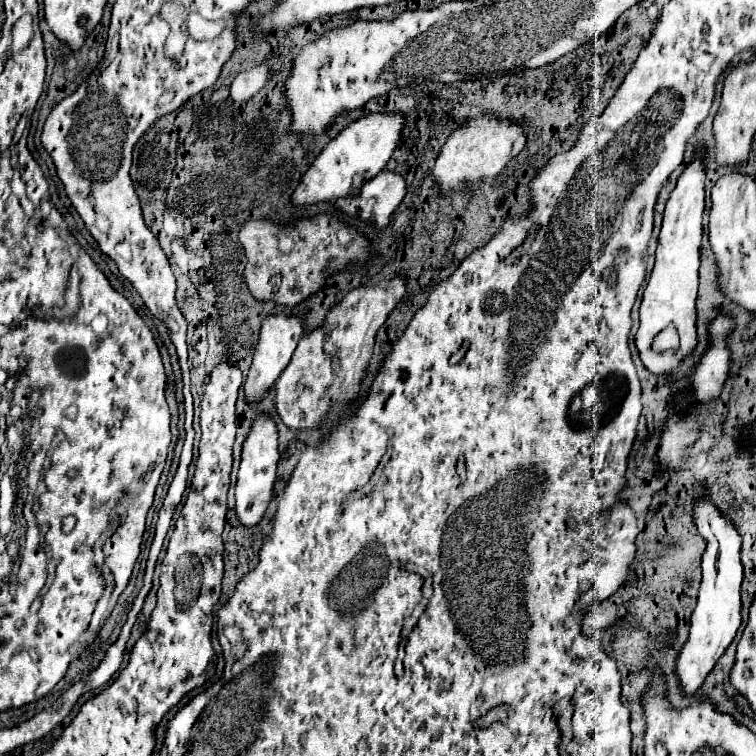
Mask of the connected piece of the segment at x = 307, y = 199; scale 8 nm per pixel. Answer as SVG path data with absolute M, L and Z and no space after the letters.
M374 113L350 123L314 159L306 175L300 179L298 189L292 193L290 203L294 207L304 207L322 201L334 201L338 197L346 197L352 191L354 177L362 177L362 181L370 181L372 177L376 177L396 149L400 141L402 125L404 125L404 115L400 113L384 113L384 115Z

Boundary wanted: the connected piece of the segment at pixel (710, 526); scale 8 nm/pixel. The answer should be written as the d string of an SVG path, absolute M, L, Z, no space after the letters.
M700 487L700 495L692 501L692 519L700 537L706 541L702 553L702 585L698 591L698 603L690 617L690 637L678 659L678 677L686 695L694 695L706 675L716 665L718 657L732 643L740 623L742 623L742 561L740 561L740 533L730 521L730 517L714 505L706 487Z

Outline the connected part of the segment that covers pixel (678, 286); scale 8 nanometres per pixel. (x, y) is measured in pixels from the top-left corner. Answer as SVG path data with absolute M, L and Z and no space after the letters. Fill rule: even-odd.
M696 155L694 163L690 163L682 177L676 183L676 189L672 191L662 231L658 239L656 249L656 263L650 273L648 285L644 289L642 305L640 305L640 327L636 333L636 349L640 353L642 365L652 375L672 375L676 377L678 367L682 361L692 355L692 351L698 345L698 333L696 333L696 291L698 291L698 267L700 267L700 239L702 239L702 211L704 211L704 169L702 159ZM664 327L676 327L678 333L678 347L668 351L652 351L652 339L658 331Z

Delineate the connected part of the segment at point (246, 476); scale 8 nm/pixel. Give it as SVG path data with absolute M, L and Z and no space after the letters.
M258 413L252 421L252 427L242 443L242 461L238 469L238 481L236 481L236 513L242 525L252 527L256 525L270 503L272 497L272 487L276 481L276 465L280 461L278 453L278 429L268 413Z

